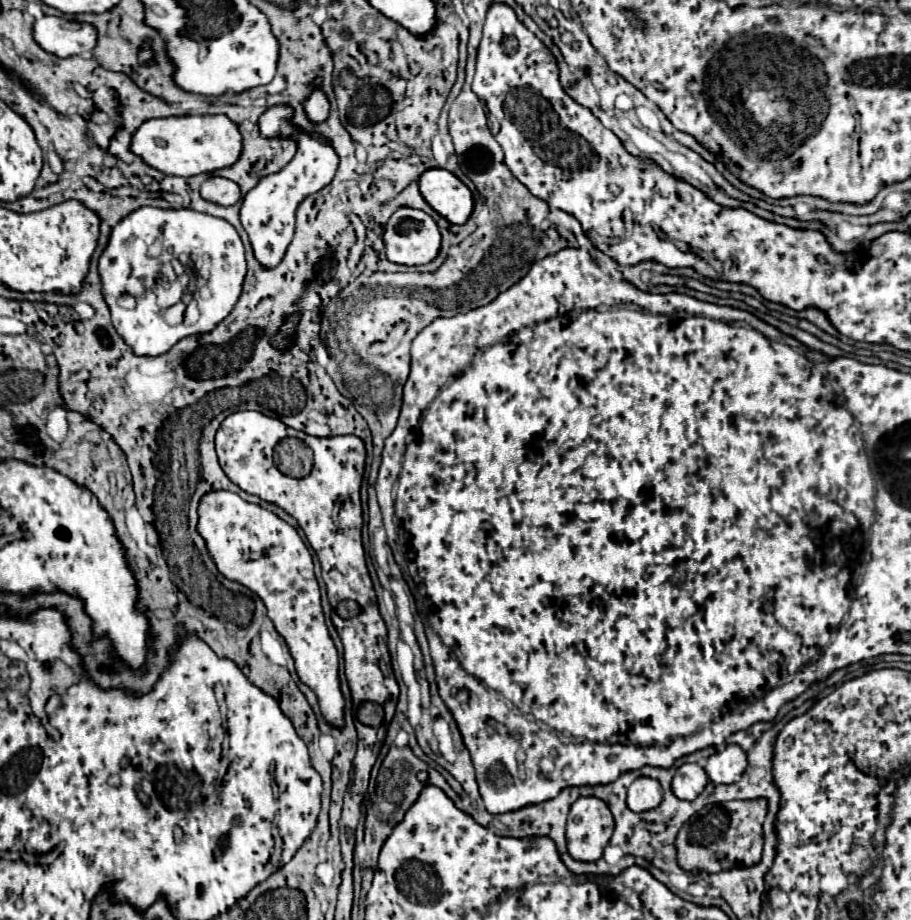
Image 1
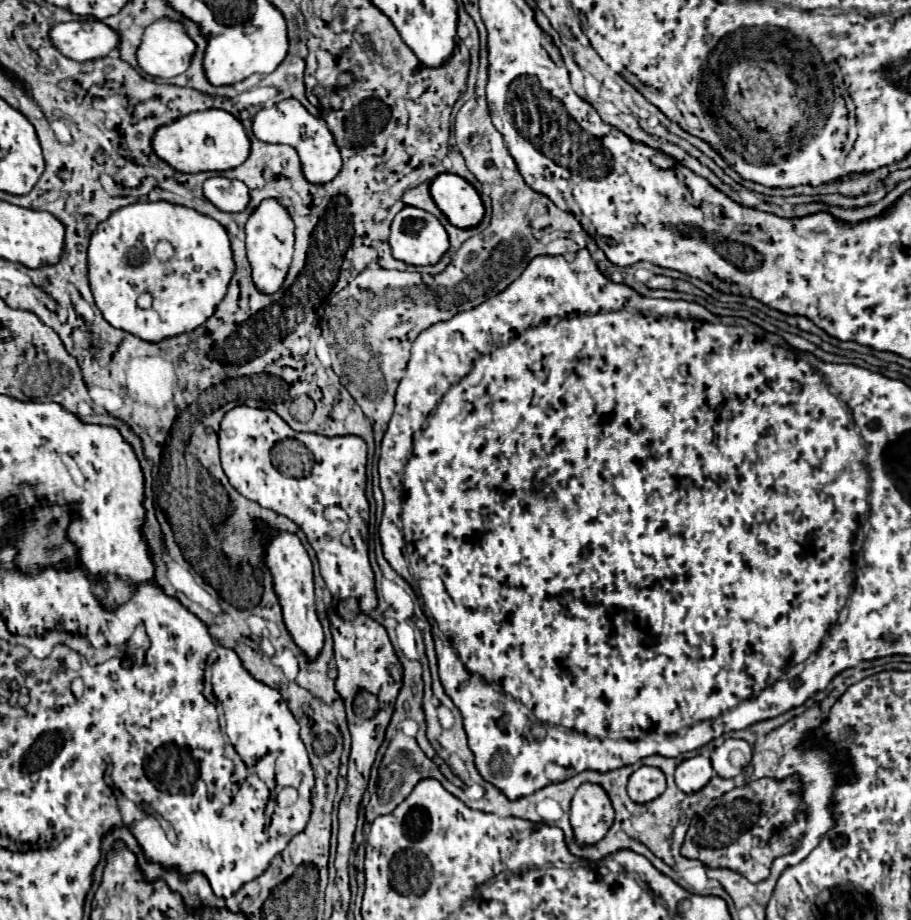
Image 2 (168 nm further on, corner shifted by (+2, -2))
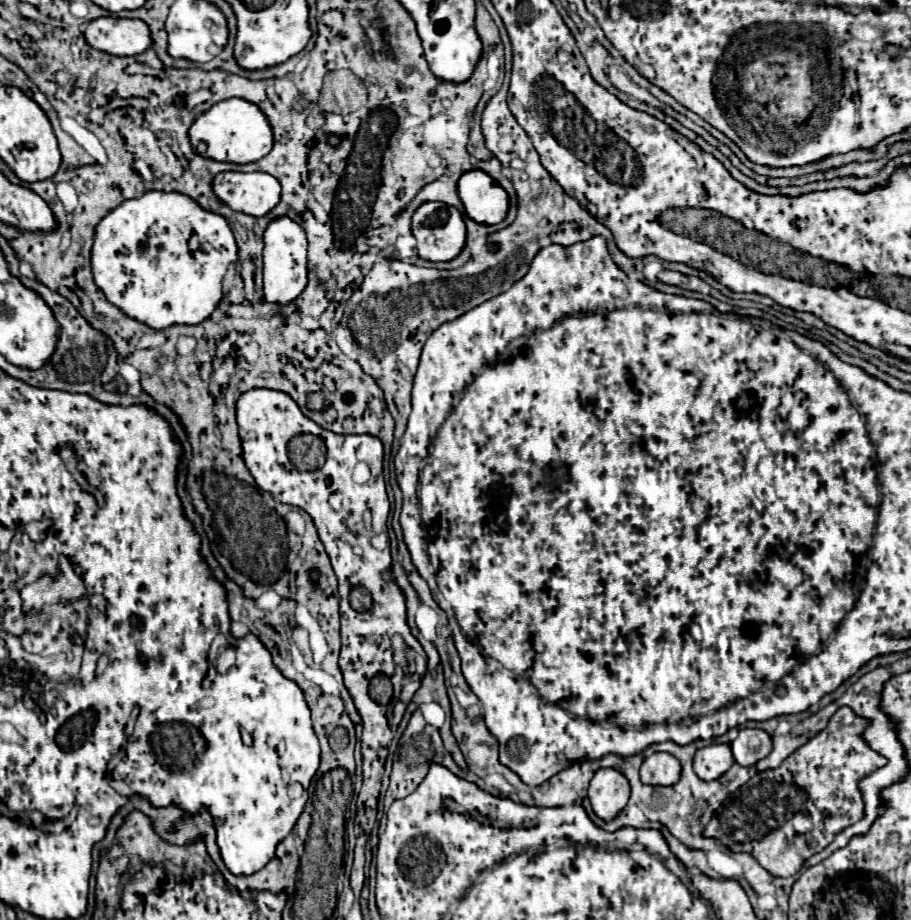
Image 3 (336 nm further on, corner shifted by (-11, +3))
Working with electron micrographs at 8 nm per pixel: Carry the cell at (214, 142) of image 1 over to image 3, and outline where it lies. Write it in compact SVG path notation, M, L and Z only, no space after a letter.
M225 99L217 105L213 105L209 111L199 115L191 129L189 129L189 141L195 149L199 143L205 143L207 149L201 153L203 157L209 157L213 161L229 161L229 163L253 163L265 157L273 147L273 133L269 127L267 117L261 113L261 109L245 99Z

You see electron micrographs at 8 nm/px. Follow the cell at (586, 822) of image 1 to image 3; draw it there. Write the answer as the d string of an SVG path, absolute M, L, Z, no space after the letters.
M599 769L589 785L589 801L597 817L615 819L629 801L629 781L617 769Z

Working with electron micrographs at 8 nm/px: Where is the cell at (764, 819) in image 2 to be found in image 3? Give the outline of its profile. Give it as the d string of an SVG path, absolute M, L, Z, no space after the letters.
M839 707L829 719L829 725L813 739L809 739L809 743L799 747L779 767L757 773L749 779L749 783L729 795L713 813L709 825L703 831L703 837L715 839L719 845L727 847L733 853L753 855L755 861L773 877L795 875L807 857L819 853L841 829L853 825L863 817L863 799L857 785L863 775L885 765L885 757L871 751L869 745L861 739L861 731L865 727L865 719L857 717L849 707Z

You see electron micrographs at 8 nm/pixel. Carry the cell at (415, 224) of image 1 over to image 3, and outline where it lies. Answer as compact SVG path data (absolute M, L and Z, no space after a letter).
M423 203L413 213L411 233L417 241L417 255L427 261L451 261L455 259L465 245L465 223L461 213L445 203Z

